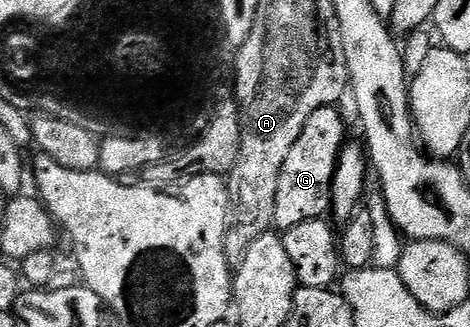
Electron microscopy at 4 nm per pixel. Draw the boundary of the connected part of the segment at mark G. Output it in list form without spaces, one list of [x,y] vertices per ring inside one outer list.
[[[329,105],[320,107],[308,115],[300,139],[292,143],[284,167],[280,167],[280,179],[276,183],[276,207],[274,225],[285,231],[296,227],[296,223],[311,221],[317,217],[325,218],[330,213],[330,192],[332,179],[336,175],[338,156],[343,145],[347,144],[346,121],[342,118],[341,108]]]

